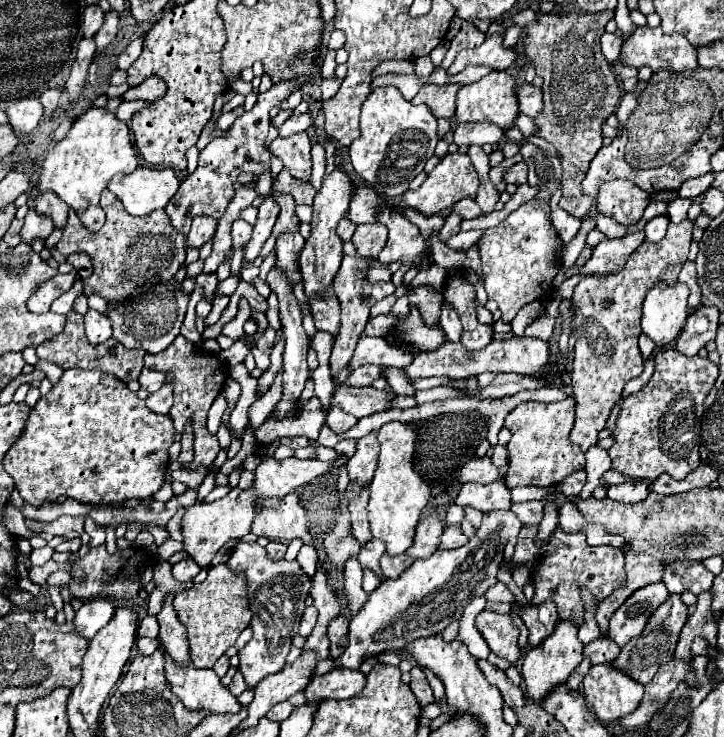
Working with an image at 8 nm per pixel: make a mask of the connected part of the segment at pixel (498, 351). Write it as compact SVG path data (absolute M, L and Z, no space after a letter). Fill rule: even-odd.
M509 337L503 341L491 341L485 349L479 351L467 351L461 343L443 343L435 351L425 351L415 355L413 365L405 369L405 373L411 379L419 377L451 377L451 379L467 379L471 375L481 375L485 371L493 373L523 373L531 375L535 371L529 369L543 369L549 361L549 345L543 343L541 339L531 339L531 337Z

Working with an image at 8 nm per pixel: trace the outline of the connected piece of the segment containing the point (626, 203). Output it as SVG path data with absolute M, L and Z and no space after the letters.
M615 179L599 187L595 207L597 207L597 213L607 215L615 219L619 225L629 227L643 217L643 211L649 205L649 201L651 201L651 195L635 187L635 183L627 179Z

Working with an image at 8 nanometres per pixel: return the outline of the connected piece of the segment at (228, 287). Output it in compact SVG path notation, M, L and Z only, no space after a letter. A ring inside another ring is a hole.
M231 275L229 279L225 279L223 283L219 283L217 285L217 289L215 289L215 297L223 297L223 295L233 295L235 293L235 289L237 289L237 285L239 285L239 281L241 281L241 277L237 275Z

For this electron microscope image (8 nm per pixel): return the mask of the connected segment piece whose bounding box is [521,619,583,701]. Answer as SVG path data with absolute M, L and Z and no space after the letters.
M559 619L553 633L547 639L543 639L543 643L539 643L537 647L527 651L527 655L523 659L523 667L521 667L521 673L527 683L527 699L533 699L533 701L543 699L543 695L547 695L547 691L551 691L551 687L555 687L555 683L567 681L567 677L573 673L573 669L581 663L583 643L577 639L577 629L579 627L575 627L575 623Z

